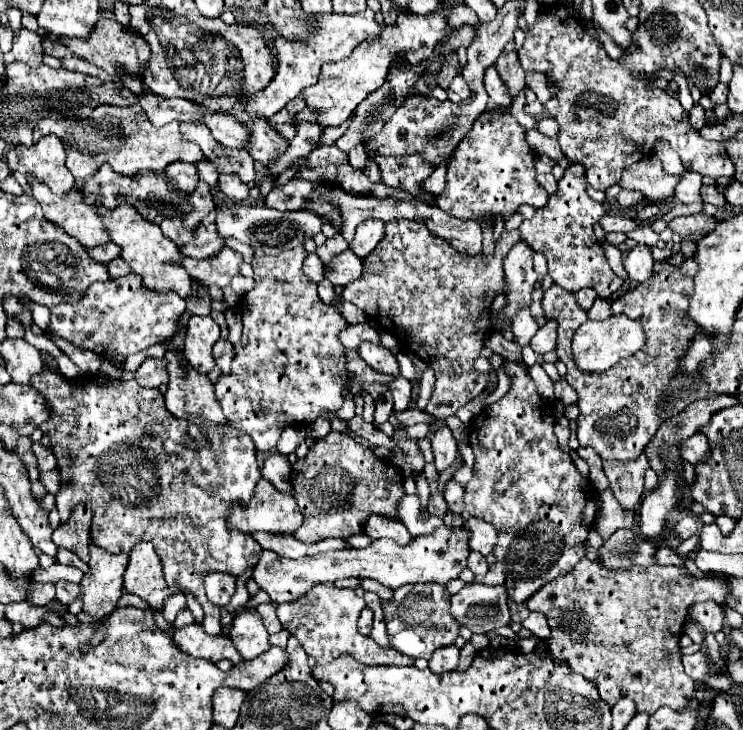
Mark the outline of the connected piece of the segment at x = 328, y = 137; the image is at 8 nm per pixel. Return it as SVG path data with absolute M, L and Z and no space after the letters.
M355 111L351 113L351 117L347 119L347 121L343 121L339 127L325 127L325 131L323 131L323 135L321 135L321 143L325 143L325 145L331 145L331 143L335 143L347 129L349 129L349 125L351 125L351 119L355 117Z

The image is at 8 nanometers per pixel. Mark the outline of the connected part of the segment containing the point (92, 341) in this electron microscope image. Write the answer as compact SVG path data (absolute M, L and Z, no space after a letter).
M135 273L119 279L107 279L107 283L93 283L75 304L63 302L51 307L51 318L46 335L50 332L71 341L73 345L115 345L121 355L143 351L155 343L163 343L175 335L175 323L185 311L185 301L173 291L155 295L147 291Z

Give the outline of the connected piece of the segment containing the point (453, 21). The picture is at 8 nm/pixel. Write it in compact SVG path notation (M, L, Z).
M455 5L455 7L451 9L449 17L447 17L447 25L449 25L451 29L459 29L459 27L463 27L463 25L469 25L469 27L477 29L477 27L479 27L479 19L477 19L475 11L471 11L469 7L465 7L465 5Z

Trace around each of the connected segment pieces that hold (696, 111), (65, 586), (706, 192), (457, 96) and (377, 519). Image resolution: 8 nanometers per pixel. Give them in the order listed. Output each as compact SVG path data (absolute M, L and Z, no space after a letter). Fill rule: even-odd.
M695 103L695 105L693 105L693 109L689 111L689 123L691 123L691 125L693 125L697 130L700 130L703 128L703 125L705 125L703 121L705 121L703 107L701 107L699 103Z
M59 581L55 587L57 587L57 601L59 601L59 603L71 605L71 603L79 597L79 585L75 585L75 583Z
M703 185L701 187L701 199L703 199L703 203L713 203L713 205L717 205L717 207L725 207L727 205L727 201L725 201L725 197L717 191L717 187L713 187L713 185Z
M457 75L451 81L451 85L447 89L447 95L449 95L449 101L453 101L453 103L461 103L461 101L465 101L469 97L469 87L467 87L467 83L465 83L465 79L461 75Z
M371 515L367 519L367 527L363 527L363 535L371 537L371 539L391 537L399 545L407 545L413 539L403 523L399 523L397 519L387 519L383 515Z

